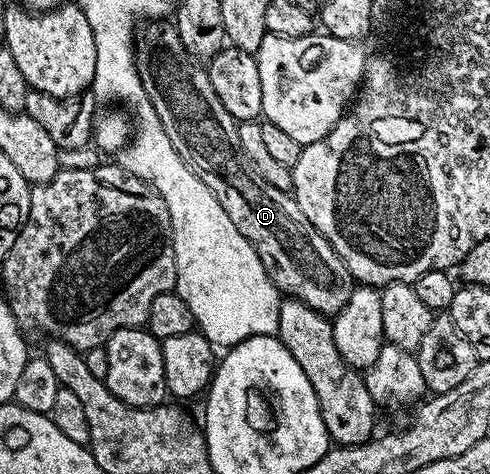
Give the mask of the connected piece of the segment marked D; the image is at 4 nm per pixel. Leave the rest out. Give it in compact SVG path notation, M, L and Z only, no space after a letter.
M149 22L136 33L135 47L133 49L133 61L137 64L137 73L143 82L143 90L155 106L155 114L159 114L159 122L163 122L163 130L167 138L171 138L171 146L183 158L183 162L195 175L215 194L219 206L227 210L227 218L235 222L235 230L251 242L255 254L259 254L259 262L269 275L269 281L277 287L277 291L286 297L303 302L311 306L311 310L320 312L323 316L330 318L337 315L343 306L349 304L349 299L355 287L353 275L349 272L349 267L339 258L339 254L307 222L307 214L299 210L297 201L293 199L289 192L275 190L251 166L251 162L239 148L239 138L237 137L238 121L233 119L231 114L219 102L215 90L211 87L211 78L208 71L198 61L183 50L183 42L179 42L179 34L176 27L169 22Z

